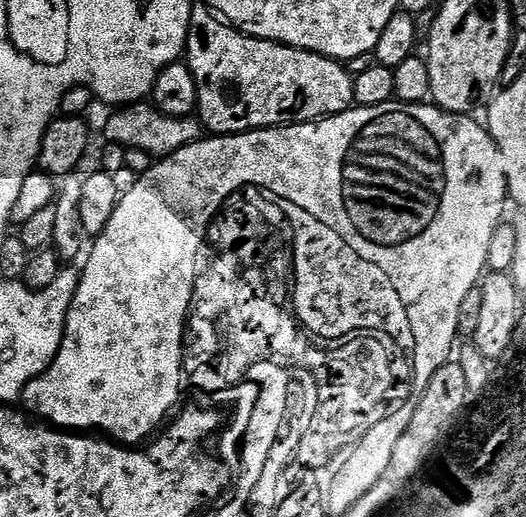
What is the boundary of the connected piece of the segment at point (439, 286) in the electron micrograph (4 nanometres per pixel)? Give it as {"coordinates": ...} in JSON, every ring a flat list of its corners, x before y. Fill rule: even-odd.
{"coordinates":[[397,100,387,102,386,104,378,104,377,106,356,106,355,108,343,110,340,114,332,114,329,118,322,118,315,122,301,122,291,126,273,126,266,130,250,130,247,134,208,136,201,141,192,142,188,146,182,147,181,150,174,151,167,157,161,157,159,161,157,161,148,171,146,171,145,174,139,175,135,181,136,183,134,183,129,190,127,187,127,189,121,193,118,208,114,208,114,216,110,216,110,224,106,224,104,233,95,235,93,242,96,243,94,243,93,246,91,243,90,253,87,255,87,258,89,257,88,263,85,264,84,270,81,269,79,271,80,283,76,289,74,300,70,304,70,312,68,313,66,328,64,329,64,339,60,345,59,352,56,354,56,359,50,363,45,374,38,375,33,382,28,384,22,395,22,402,25,402,25,404,28,405,34,413,41,414,44,418,49,418,49,420,52,421,49,423,56,428,67,428,72,432,98,432,102,427,108,426,108,430,116,430,116,434,120,434,120,438,140,438,140,434,148,434,148,430,152,430,152,426,156,426,156,422,160,422,160,414,164,414,164,410,168,410,168,406,172,406,172,399,176,397,177,369,178,364,181,361,181,357,183,356,182,351,180,351,180,323,183,319,185,306,188,304,188,296,189,291,191,291,192,288,194,272,196,271,197,265,201,259,198,243,202,240,205,223,209,223,212,218,213,220,218,220,218,214,214,214,214,212,218,212,216,208,224,202,225,195,232,194,232,196,234,196,234,192,236,192,238,188,246,186,246,188,250,188,250,190,260,190,260,186,263,184,270,184,272,190,276,190,277,194,282,194,286,198,292,198,293,202,300,203,301,208,311,210,312,214,317,214,318,217,322,218,323,220,318,220,318,224,320,224,320,222,326,222,324,226,329,225,336,227,336,230,343,235,340,236,340,242,342,242,340,246,348,248,348,250,354,254,354,258,356,258,358,262,362,262,362,264,364,264,366,272,370,272,370,274,362,276,362,280,374,280,374,284,384,284,384,280,387,280,388,276,393,278,393,280,389,280,389,284,392,285,392,282,395,281,398,296,403,303,409,303,408,308,412,316,412,324,415,326,416,330,416,342,419,343,419,347,416,348,418,364,415,368,416,370,422,372,425,376,431,376,434,372,438,372,438,368,442,368,453,357,454,348,452,352,452,345,456,342,456,346,458,342,458,314,461,311,462,300,464,300,465,297,469,295,470,290,476,288,481,279,485,277,490,244,494,240,494,232,500,229,502,225,502,219,500,219,500,217,504,214,504,201,507,203,510,198,508,193,508,176,506,173,504,159,501,158,500,150,496,147,496,143,492,141,491,134,488,133,487,129,485,129,481,123,479,126,479,124,472,119,472,116,469,116,468,114,451,114,449,110,442,110,435,104,416,105,414,103,400,102]]}

